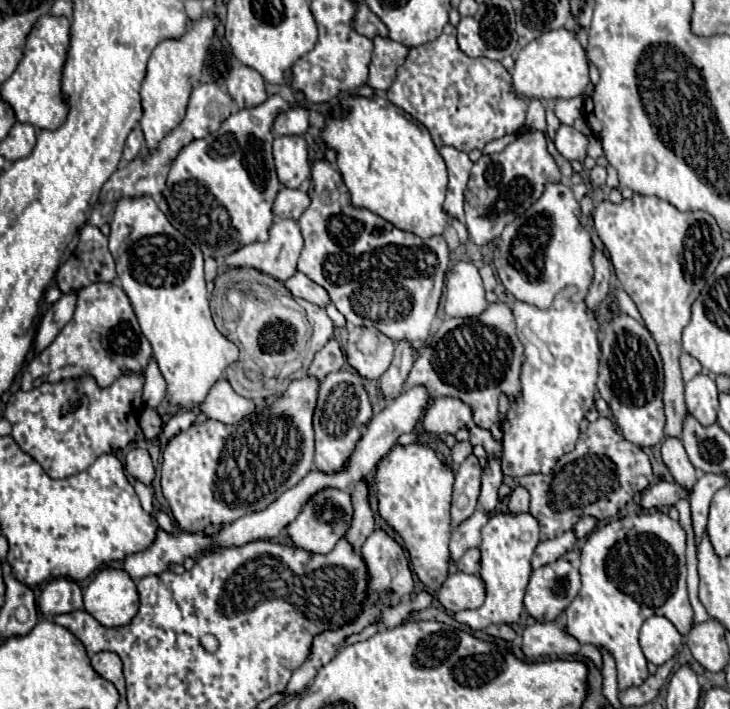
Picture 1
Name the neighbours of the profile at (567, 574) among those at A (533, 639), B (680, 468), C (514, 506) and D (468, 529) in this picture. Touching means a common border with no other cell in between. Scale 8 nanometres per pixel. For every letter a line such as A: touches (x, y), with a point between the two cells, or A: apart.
A: touches (547, 622)
B: apart
C: apart
D: apart

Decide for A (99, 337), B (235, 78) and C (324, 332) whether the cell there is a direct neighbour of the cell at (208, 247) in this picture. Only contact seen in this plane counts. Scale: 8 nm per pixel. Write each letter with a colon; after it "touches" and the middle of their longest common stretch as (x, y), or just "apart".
A: apart
B: touches (255, 105)
C: apart

